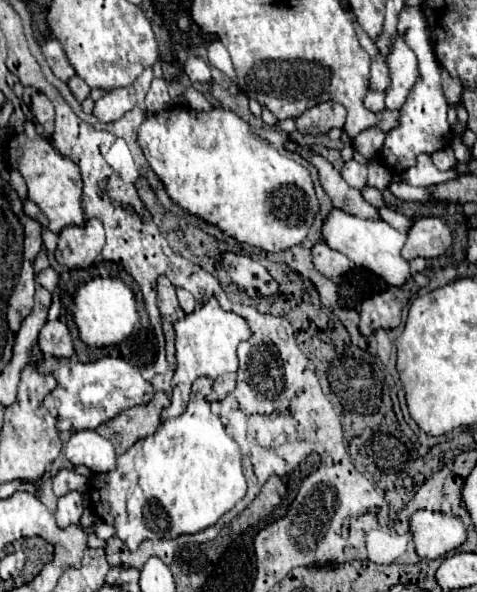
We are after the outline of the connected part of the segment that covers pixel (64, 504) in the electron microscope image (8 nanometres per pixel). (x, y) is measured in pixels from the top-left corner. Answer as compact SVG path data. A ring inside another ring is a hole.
M69 492L59 498L55 512L59 528L67 528L69 524L79 524L81 514L83 514L83 496L79 492Z

